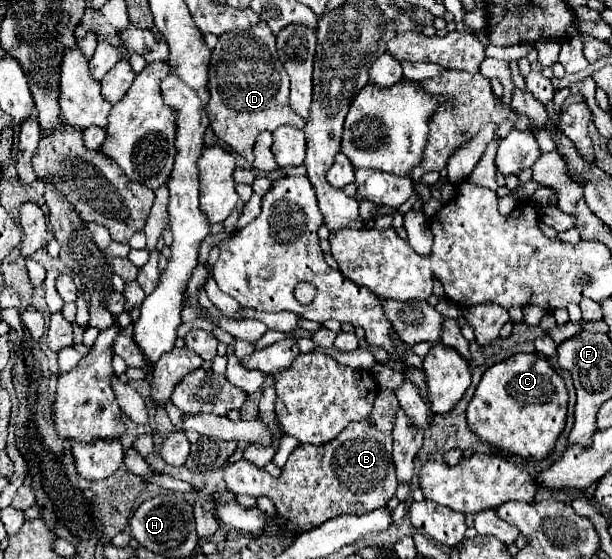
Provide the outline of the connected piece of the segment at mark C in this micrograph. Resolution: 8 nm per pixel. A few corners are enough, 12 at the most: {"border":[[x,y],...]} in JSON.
{"border":[[538,353],[488,367],[468,403],[476,437],[546,459],[568,391]]}

